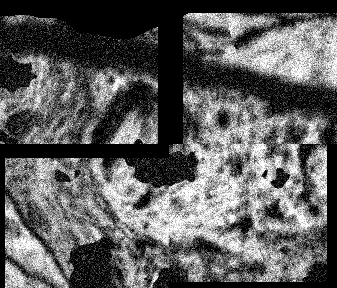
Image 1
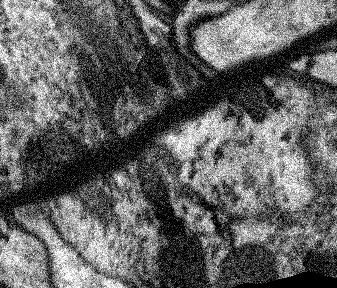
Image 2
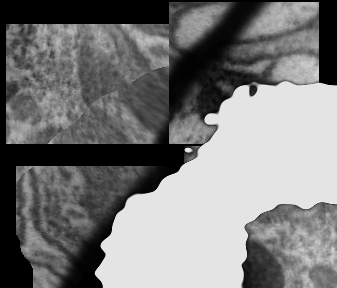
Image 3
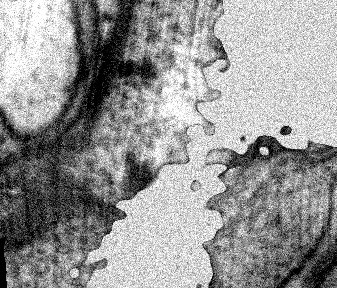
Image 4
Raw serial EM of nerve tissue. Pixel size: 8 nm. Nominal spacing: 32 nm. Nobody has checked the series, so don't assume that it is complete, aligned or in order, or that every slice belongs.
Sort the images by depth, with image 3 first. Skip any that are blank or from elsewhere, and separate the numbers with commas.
3, 2, 4, 1

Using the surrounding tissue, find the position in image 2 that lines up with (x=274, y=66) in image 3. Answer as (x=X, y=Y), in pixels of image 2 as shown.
(x=313, y=64)

